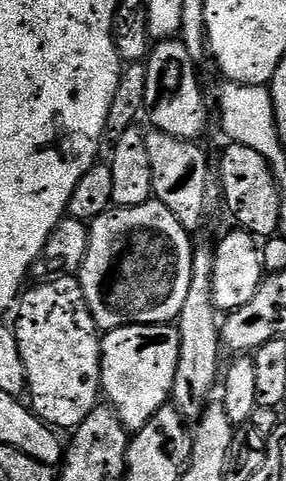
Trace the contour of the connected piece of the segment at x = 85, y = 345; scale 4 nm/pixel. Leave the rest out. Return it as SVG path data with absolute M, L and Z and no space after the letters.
M66 275L42 280L34 289L26 288L16 306L17 346L25 368L27 401L33 413L58 431L77 429L99 404L101 391L101 339L95 319L87 307L83 287L76 276Z

